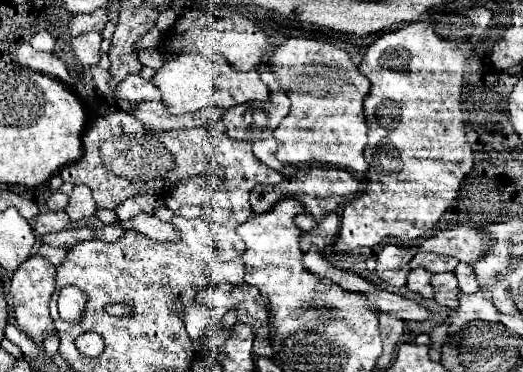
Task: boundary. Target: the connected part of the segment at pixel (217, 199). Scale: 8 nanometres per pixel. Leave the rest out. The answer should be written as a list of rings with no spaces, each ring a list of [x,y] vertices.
[[[111,112],[111,114],[95,118],[95,122],[85,130],[85,134],[83,134],[83,156],[73,164],[63,166],[59,170],[59,176],[65,182],[89,186],[97,206],[113,210],[119,202],[123,202],[125,198],[137,196],[137,194],[167,196],[179,180],[189,178],[189,176],[197,176],[197,174],[207,174],[207,172],[211,176],[215,176],[215,180],[221,184],[221,190],[211,194],[211,200],[207,204],[205,220],[211,224],[211,232],[215,236],[215,240],[219,242],[219,248],[223,250],[219,260],[233,260],[235,256],[239,256],[243,252],[243,244],[241,244],[239,236],[235,234],[235,230],[237,230],[239,224],[243,224],[253,214],[251,204],[249,204],[251,190],[255,188],[255,184],[277,184],[277,182],[283,180],[283,176],[279,172],[271,170],[269,166],[265,166],[261,160],[257,160],[253,156],[253,150],[251,150],[249,142],[231,140],[223,132],[207,130],[207,128],[185,128],[185,130],[173,130],[173,132],[149,132],[149,130],[143,128],[141,122],[135,122],[135,116],[131,116],[127,112]]]

